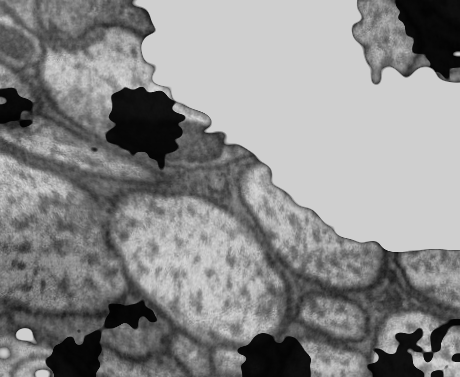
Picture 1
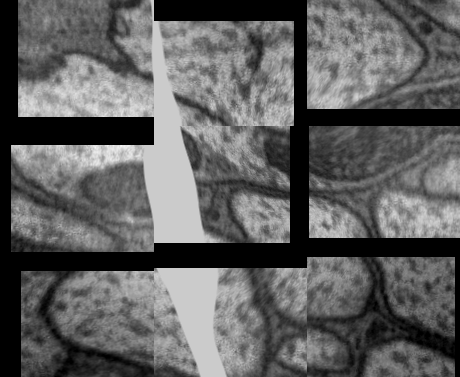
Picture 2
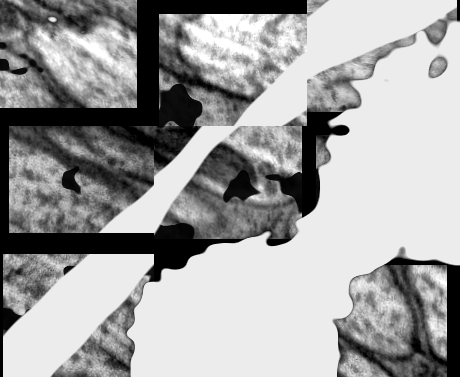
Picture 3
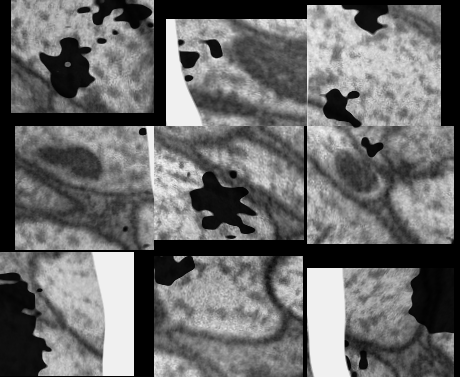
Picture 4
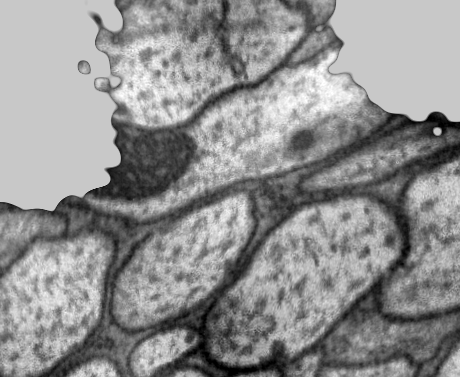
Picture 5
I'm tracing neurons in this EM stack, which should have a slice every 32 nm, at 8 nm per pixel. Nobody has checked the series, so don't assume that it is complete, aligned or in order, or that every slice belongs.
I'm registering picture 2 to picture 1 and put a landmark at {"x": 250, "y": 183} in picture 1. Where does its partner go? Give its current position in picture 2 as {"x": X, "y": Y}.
{"x": 236, "y": 205}

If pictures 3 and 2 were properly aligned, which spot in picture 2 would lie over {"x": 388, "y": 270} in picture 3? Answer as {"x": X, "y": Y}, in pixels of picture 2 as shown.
{"x": 364, "y": 223}

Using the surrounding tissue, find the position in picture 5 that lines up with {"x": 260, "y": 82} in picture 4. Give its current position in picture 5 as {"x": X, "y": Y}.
{"x": 178, "y": 180}

